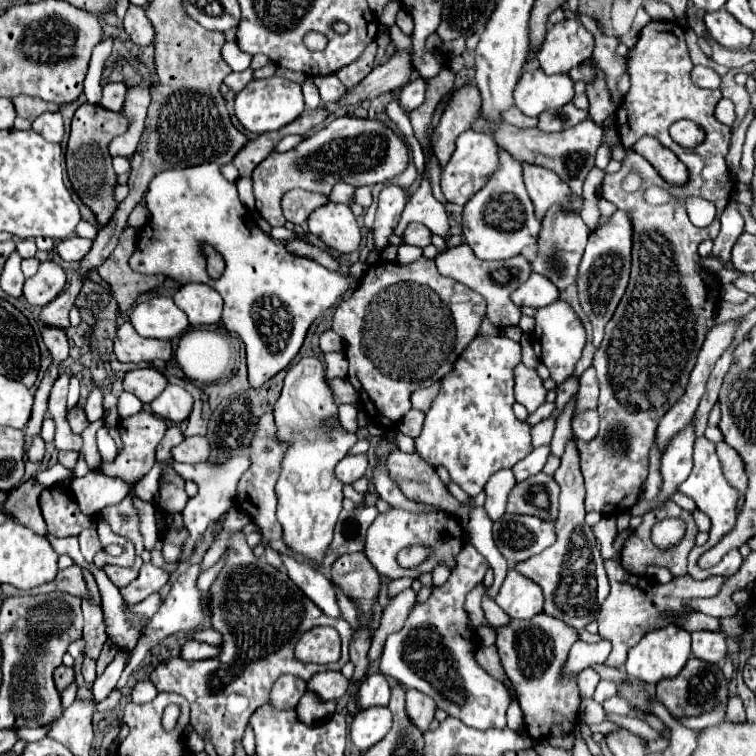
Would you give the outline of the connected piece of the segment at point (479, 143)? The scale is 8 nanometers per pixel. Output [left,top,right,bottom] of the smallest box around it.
[440,130,498,204]

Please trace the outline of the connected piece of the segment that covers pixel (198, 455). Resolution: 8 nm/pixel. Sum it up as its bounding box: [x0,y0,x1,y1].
[172,436,210,464]

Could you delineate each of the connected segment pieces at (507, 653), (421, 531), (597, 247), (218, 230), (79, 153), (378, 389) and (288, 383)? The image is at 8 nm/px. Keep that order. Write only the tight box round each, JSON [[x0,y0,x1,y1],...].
[[496,612,580,740],[364,508,464,580],[578,210,632,348],[130,162,356,388],[66,103,128,224],[332,258,484,428],[274,356,356,560]]

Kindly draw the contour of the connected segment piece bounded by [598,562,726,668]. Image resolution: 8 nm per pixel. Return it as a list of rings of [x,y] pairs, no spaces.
[[[606,562],[606,574],[610,580],[610,594],[604,600],[600,614],[598,614],[598,634],[612,643],[612,651],[604,663],[612,668],[624,665],[628,650],[636,645],[646,632],[650,632],[652,628],[662,628],[660,622],[662,622],[664,612],[680,612],[684,608],[682,602],[688,598],[716,596],[726,580],[722,576],[694,580],[694,578],[690,578],[690,574],[684,574],[684,576],[672,578],[672,582],[668,582],[668,584],[660,584],[646,576],[630,576],[628,582],[618,582],[614,578],[614,574],[608,570],[608,562]]]

